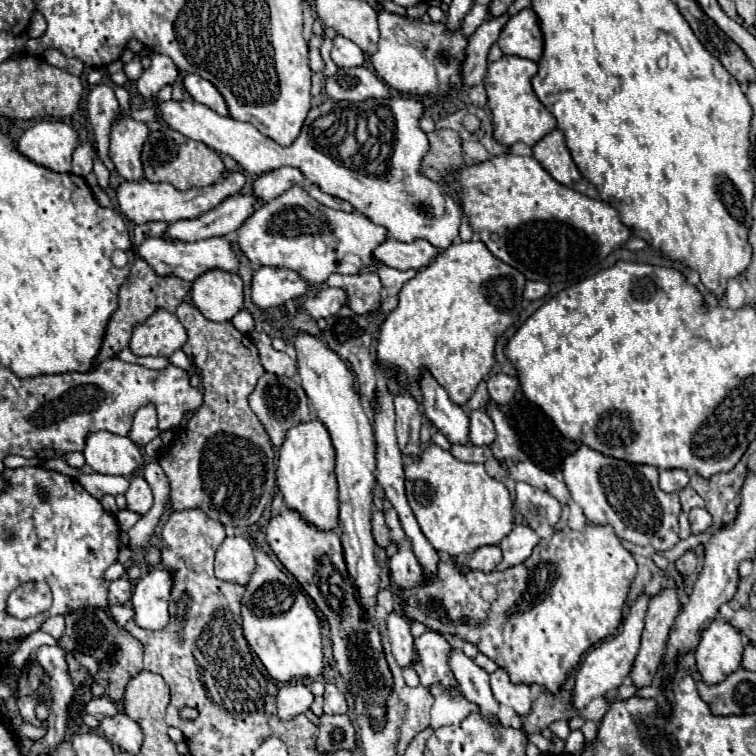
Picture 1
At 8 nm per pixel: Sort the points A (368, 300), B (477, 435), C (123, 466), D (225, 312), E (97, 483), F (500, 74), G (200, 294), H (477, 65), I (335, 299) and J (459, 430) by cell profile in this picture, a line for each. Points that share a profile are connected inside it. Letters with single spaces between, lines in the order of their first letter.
A
B
C
D G
E
F
H
I
J

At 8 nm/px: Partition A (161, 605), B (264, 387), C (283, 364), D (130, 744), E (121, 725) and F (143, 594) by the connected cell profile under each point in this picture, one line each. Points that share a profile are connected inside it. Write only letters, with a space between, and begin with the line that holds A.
A F
B
C
D E

